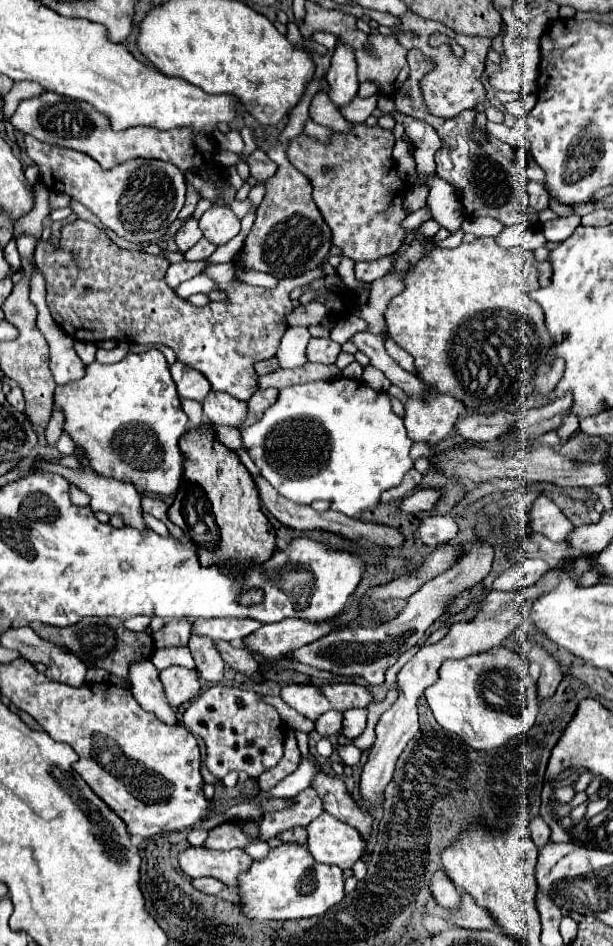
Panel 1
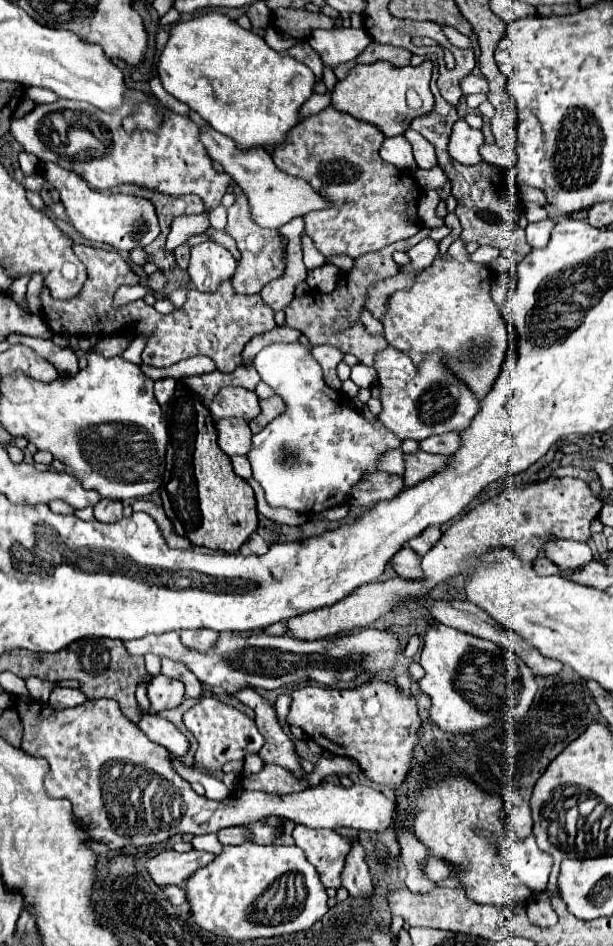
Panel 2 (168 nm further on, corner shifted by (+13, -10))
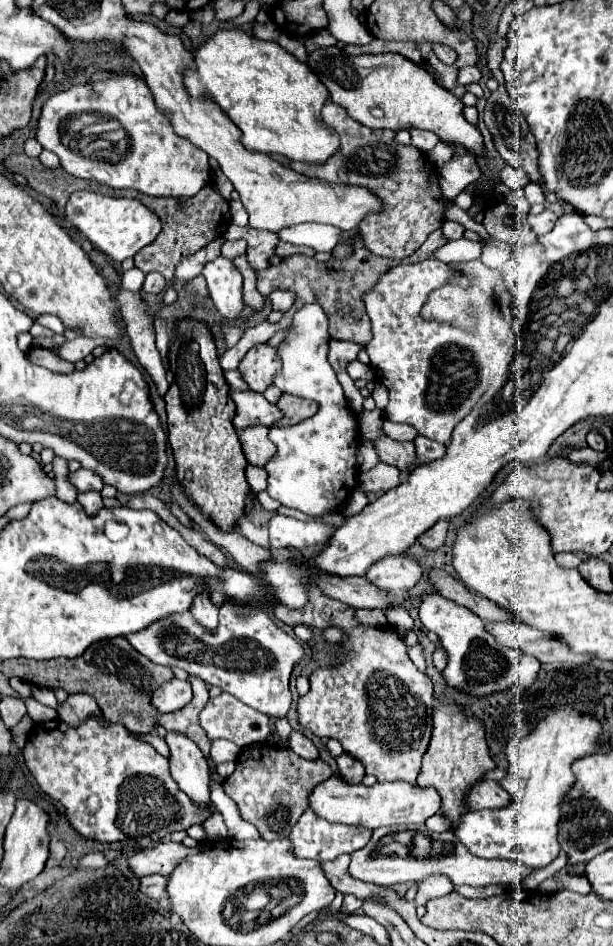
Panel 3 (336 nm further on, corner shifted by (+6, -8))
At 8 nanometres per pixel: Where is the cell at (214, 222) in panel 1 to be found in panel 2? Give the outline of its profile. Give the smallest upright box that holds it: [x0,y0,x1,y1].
[188,241,236,293]

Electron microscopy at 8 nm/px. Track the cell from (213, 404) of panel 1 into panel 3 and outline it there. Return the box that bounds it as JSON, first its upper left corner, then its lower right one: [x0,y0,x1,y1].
[237,425,275,467]

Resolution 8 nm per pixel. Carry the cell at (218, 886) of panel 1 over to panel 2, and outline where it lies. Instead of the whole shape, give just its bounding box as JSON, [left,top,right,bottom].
[160,885,186,905]

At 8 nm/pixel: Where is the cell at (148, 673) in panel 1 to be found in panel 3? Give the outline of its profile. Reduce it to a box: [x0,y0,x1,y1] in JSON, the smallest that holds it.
[165,731,211,805]

